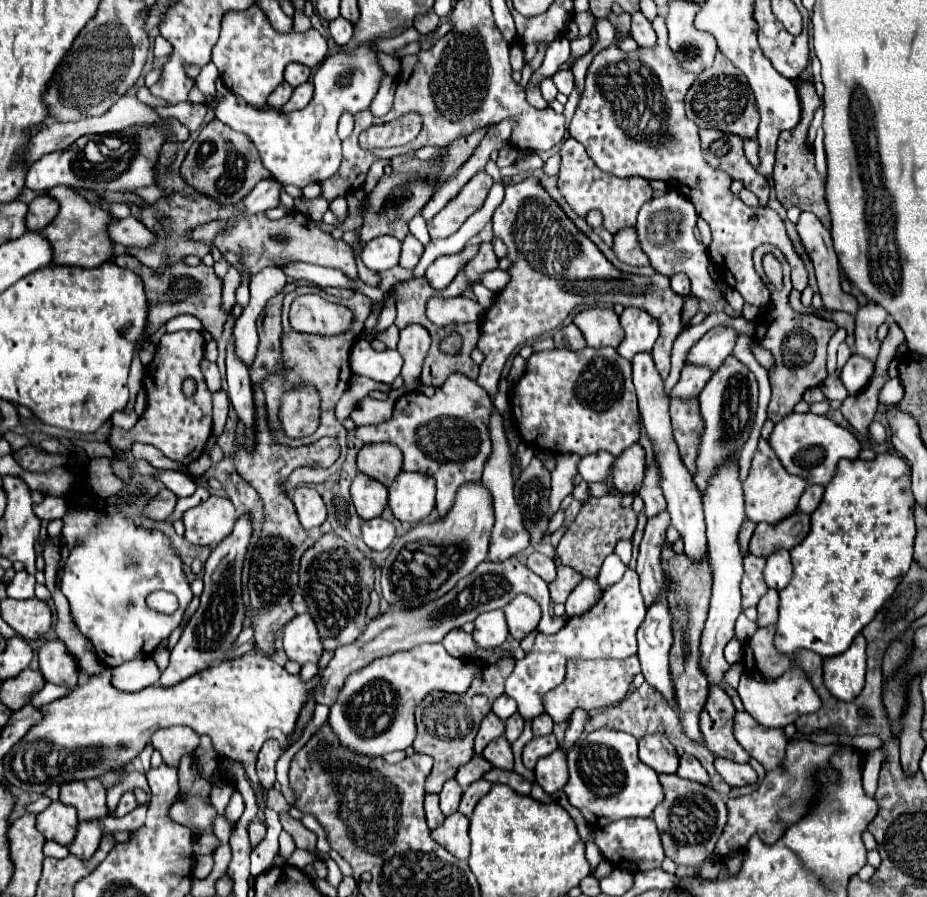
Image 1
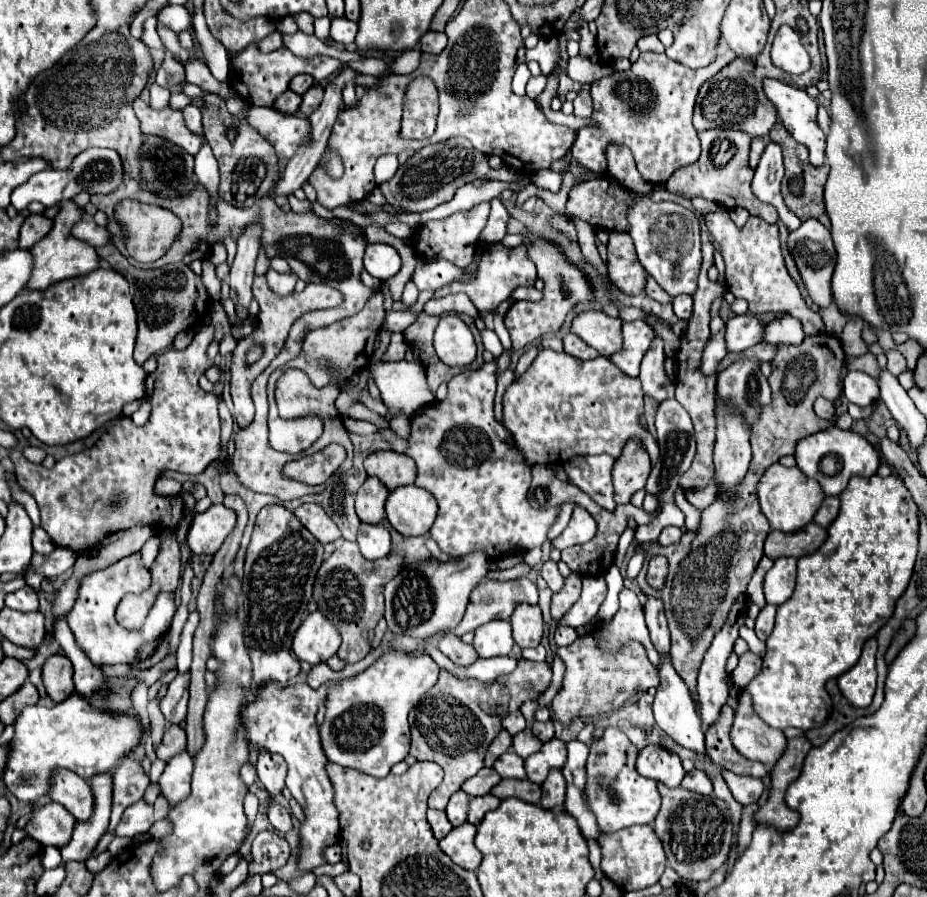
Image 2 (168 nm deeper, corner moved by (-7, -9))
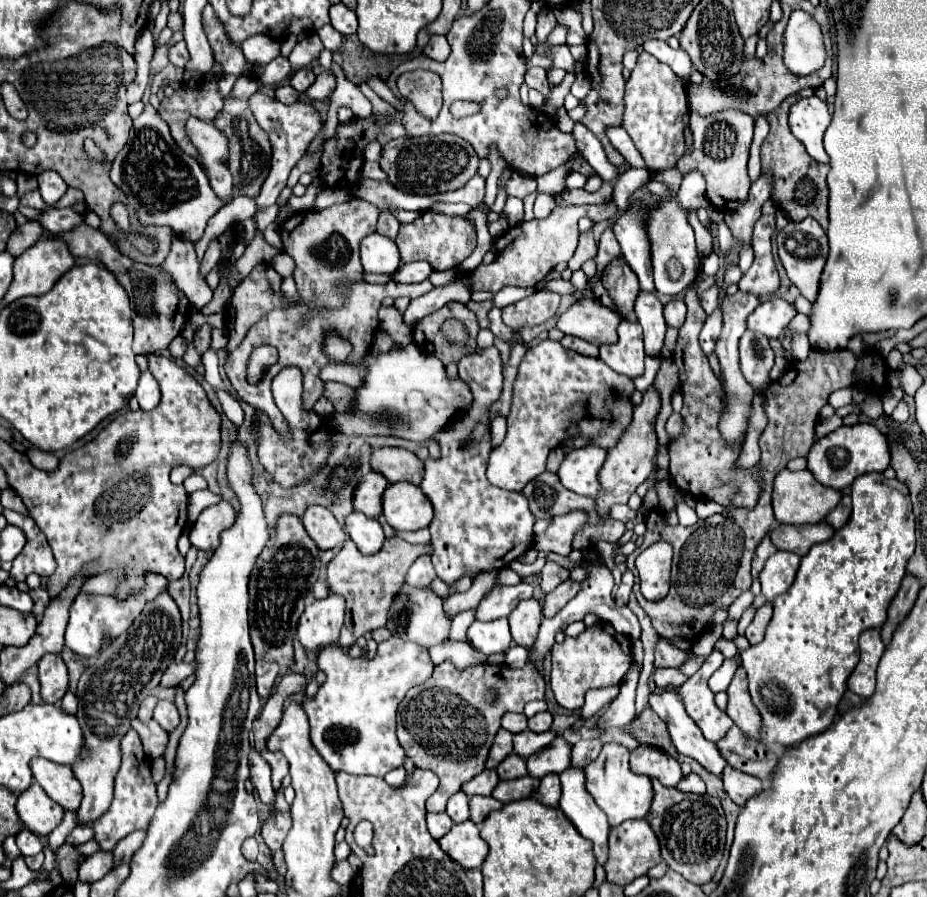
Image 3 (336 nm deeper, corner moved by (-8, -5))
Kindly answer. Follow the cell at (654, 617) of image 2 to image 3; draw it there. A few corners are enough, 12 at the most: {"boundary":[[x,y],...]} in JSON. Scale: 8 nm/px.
{"boundary":[[659,635],[655,667],[679,667],[685,653]]}

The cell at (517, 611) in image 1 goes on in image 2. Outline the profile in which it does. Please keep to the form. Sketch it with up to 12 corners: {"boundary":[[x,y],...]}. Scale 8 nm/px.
{"boundary":[[522,603],[510,617],[512,637],[524,647],[542,639],[542,611]]}

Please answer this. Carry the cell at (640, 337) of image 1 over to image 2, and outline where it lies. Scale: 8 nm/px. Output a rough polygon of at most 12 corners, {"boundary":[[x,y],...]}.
{"boundary":[[644,321],[622,323],[624,347],[610,361],[638,377],[640,361],[654,341]]}

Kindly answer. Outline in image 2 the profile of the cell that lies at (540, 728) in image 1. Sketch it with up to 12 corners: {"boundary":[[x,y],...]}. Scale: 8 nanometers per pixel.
{"boundary":[[540,721],[532,723],[532,733],[540,741],[554,737],[554,723]]}

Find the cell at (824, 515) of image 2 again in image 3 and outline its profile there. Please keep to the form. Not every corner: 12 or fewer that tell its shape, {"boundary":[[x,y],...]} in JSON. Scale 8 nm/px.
{"boundary":[[843,495],[839,505],[825,517],[835,529],[851,515],[851,497]]}

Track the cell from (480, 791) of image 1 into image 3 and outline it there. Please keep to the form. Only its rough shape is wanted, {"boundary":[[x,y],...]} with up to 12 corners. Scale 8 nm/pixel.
{"boundary":[[493,797],[469,799],[471,821],[481,825],[491,811],[503,803]]}

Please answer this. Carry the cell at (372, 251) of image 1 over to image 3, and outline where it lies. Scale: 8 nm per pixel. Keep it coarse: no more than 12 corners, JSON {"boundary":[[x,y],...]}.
{"boundary":[[379,233],[361,241],[367,273],[395,273],[395,243]]}

